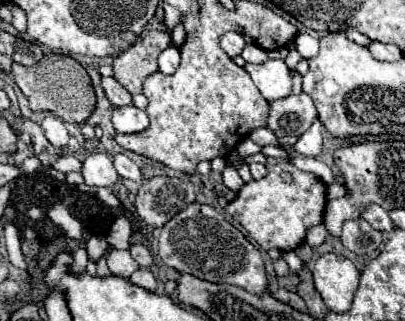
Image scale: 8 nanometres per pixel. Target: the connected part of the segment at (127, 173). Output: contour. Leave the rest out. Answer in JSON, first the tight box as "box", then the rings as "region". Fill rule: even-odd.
{"box":[114,154,142,180],"region":[[[116,154],[114,156],[114,168],[120,178],[130,178],[130,180],[142,180],[140,168],[126,156],[126,154]]]}

